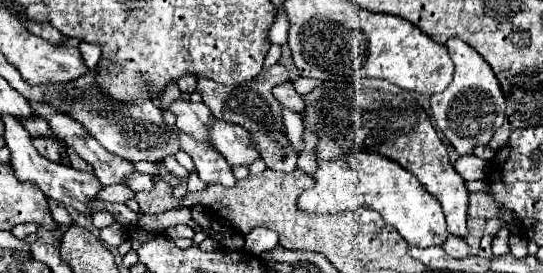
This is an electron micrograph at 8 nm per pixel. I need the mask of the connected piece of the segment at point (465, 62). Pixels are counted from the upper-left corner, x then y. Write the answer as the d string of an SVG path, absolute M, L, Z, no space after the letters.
M450 39L446 47L450 51L456 71L452 83L442 93L430 97L432 115L444 137L458 151L458 155L472 155L474 147L488 145L494 131L504 123L504 95L494 71L480 53L476 53L460 39Z

